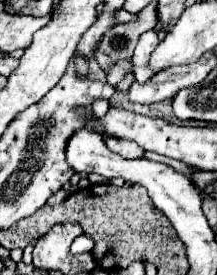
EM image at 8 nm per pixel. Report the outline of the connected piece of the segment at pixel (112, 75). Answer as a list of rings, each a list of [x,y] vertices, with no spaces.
[[[121,60],[119,64],[113,64],[113,66],[109,68],[109,72],[107,72],[109,84],[111,84],[111,86],[117,86],[129,70],[133,70],[133,64],[131,64],[129,60]]]

